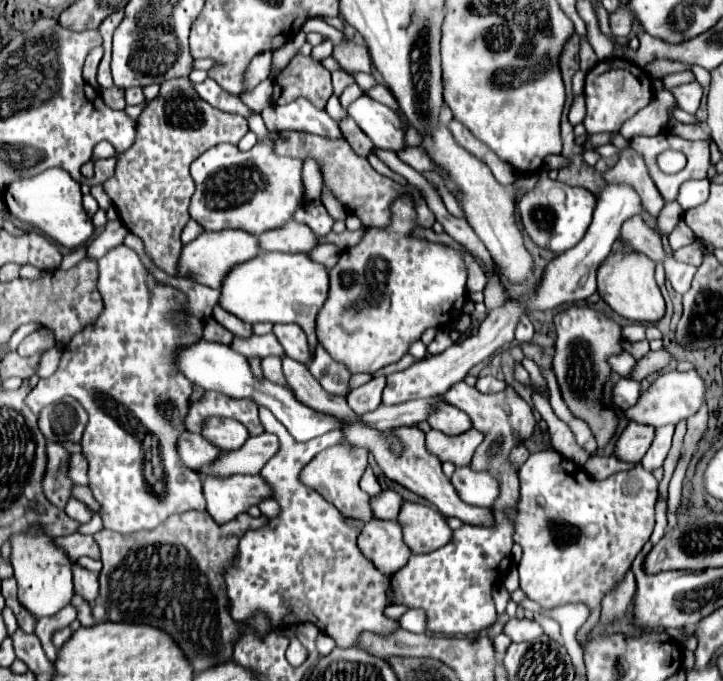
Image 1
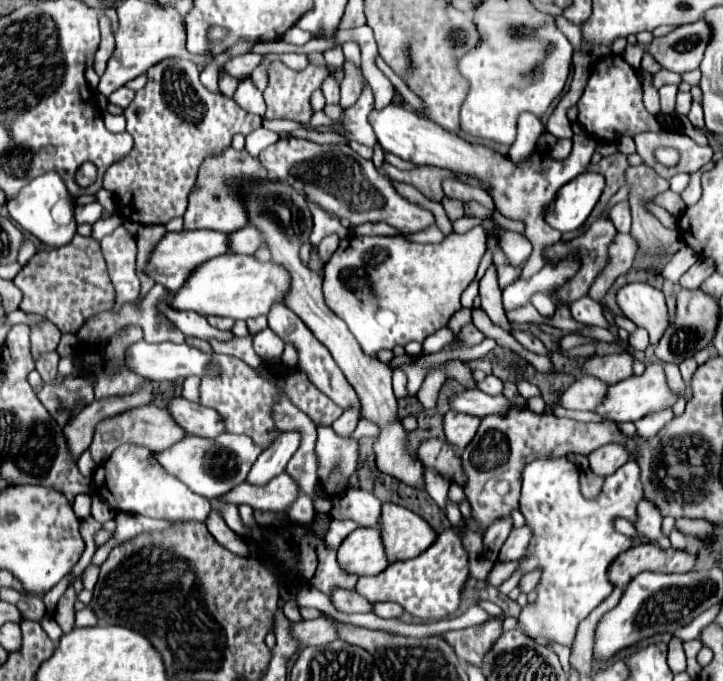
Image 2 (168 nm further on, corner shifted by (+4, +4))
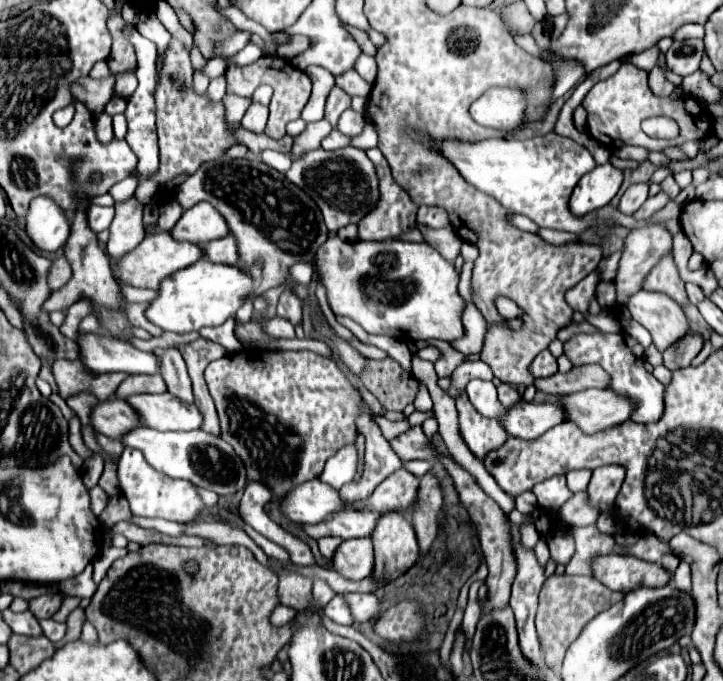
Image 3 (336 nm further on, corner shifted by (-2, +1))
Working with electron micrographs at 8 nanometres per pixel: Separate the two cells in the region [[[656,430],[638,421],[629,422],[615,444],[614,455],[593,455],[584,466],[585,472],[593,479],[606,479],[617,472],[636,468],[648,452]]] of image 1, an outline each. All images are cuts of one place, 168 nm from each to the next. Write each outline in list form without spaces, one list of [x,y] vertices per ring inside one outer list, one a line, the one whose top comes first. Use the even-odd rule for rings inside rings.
[[[629,422],[615,444],[615,456],[625,462],[641,461],[655,437],[656,427]]]
[[[615,454],[608,457],[604,455],[593,455],[593,457],[587,461],[584,469],[589,477],[593,479],[606,479],[607,477],[612,476],[612,474],[631,470],[639,465],[641,465],[641,461],[625,462],[616,458]]]

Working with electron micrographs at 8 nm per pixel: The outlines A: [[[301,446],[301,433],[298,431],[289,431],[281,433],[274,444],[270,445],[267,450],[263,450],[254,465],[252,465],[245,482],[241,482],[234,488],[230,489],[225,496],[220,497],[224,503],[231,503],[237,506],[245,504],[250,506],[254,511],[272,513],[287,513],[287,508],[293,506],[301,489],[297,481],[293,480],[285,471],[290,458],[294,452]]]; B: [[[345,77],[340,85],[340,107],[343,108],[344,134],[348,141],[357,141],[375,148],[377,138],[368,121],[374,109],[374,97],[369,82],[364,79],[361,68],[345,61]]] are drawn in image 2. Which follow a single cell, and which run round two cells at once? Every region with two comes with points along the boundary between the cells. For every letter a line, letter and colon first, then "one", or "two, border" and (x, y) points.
A: two, border (284, 470), (268, 483), (260, 486), (246, 481)
B: two, border (363, 78), (362, 90), (357, 99), (345, 112)

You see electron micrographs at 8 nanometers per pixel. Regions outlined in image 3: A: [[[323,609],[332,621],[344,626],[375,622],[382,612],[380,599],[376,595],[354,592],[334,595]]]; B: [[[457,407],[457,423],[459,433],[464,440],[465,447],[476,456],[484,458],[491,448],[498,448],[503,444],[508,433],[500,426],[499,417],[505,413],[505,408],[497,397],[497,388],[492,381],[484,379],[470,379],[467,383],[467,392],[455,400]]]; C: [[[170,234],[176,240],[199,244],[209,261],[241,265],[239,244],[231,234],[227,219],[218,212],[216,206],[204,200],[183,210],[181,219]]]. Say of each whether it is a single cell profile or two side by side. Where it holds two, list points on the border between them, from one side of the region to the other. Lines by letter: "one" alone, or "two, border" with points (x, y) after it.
A: two, border (343, 594), (342, 596), (349, 606), (355, 623)
B: two, border (466, 393), (467, 399), (482, 414), (497, 419)
C: two, border (230, 234), (211, 240), (202, 247)

